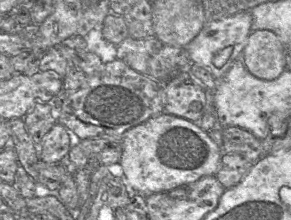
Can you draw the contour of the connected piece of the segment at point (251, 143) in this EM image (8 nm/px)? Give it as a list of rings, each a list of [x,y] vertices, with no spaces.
[[[238,126],[223,128],[222,138],[223,153],[239,154],[252,165],[264,156],[262,141],[244,128]]]

